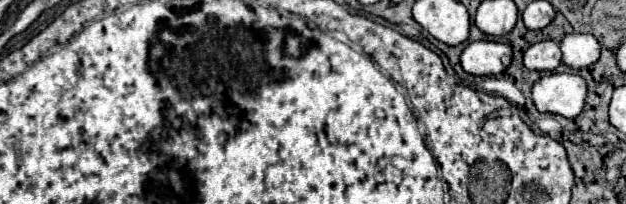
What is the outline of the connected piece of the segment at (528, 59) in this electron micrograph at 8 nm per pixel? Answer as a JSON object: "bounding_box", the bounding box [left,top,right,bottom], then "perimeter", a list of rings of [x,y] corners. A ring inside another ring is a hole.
{"bounding_box":[523,41,561,71],"perimeter":[[[555,41],[533,43],[523,55],[523,63],[531,71],[553,71],[561,63],[559,45]]]}

